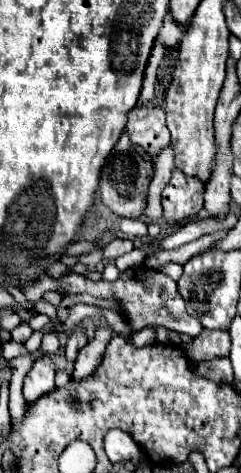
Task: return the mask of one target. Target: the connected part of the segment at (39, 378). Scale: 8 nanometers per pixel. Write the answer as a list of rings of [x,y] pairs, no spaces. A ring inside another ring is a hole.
[[[38,358],[34,362],[34,366],[30,368],[24,380],[24,398],[28,404],[34,404],[36,400],[40,400],[42,396],[46,396],[56,388],[54,374],[56,374],[56,368],[50,362],[50,358]]]

